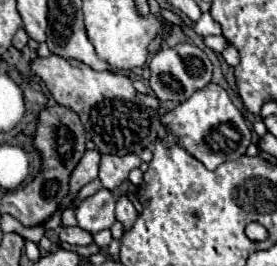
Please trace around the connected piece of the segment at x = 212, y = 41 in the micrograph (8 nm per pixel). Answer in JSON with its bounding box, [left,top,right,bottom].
[203,35,227,53]

